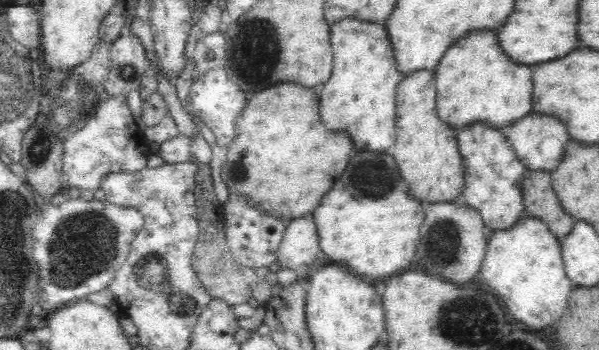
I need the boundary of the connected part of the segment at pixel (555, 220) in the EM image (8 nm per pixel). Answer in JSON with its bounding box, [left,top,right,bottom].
[522,171,575,242]

